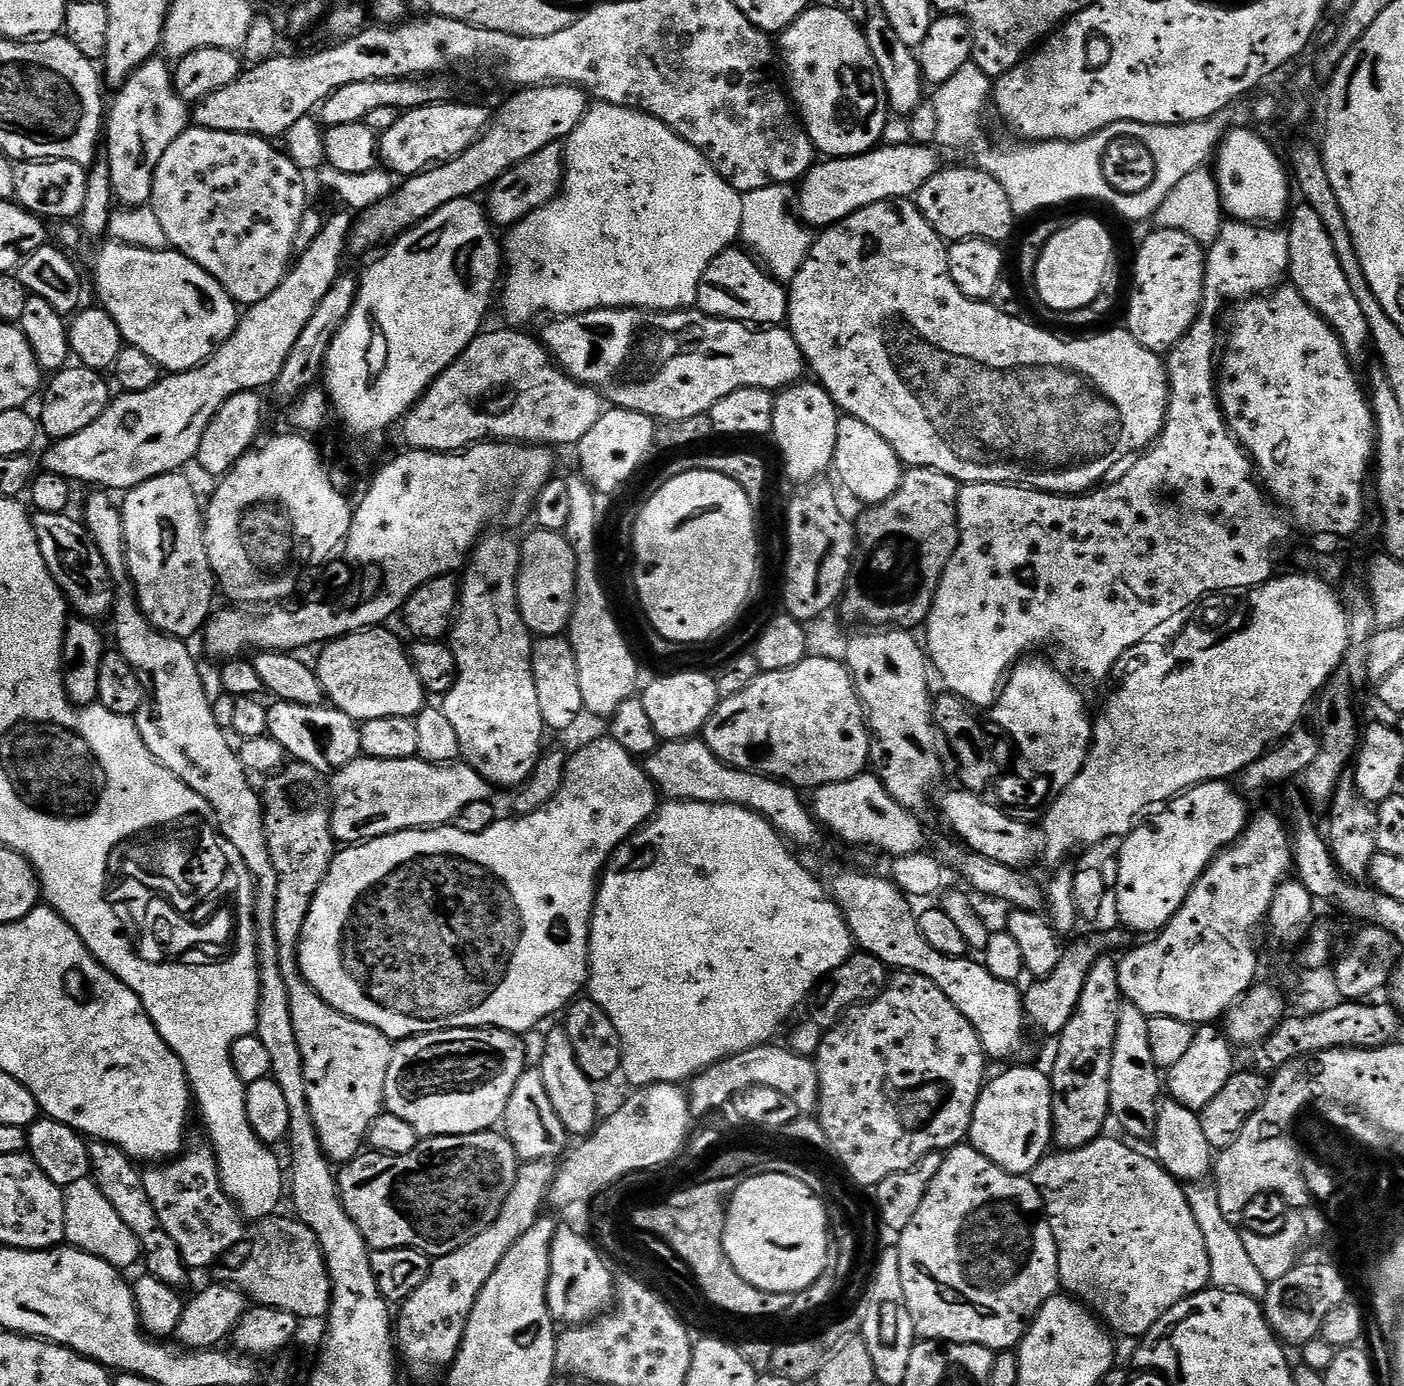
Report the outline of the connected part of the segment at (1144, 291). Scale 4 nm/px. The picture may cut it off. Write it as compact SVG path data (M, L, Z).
M1156 228L1140 244L1136 252L1136 269L1132 272L1132 297L1128 300L1128 324L1126 330L1146 350L1157 354L1171 352L1182 337L1192 329L1200 314L1200 302L1204 299L1205 249L1190 234L1178 230Z

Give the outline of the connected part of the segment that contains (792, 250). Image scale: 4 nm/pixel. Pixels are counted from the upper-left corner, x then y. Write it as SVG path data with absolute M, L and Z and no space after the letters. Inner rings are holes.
M783 184L762 186L742 195L739 243L760 261L773 279L781 282L792 281L798 270L802 270L802 262L806 262L814 239L813 229L809 228L799 215L794 214L790 207L793 200L793 189Z

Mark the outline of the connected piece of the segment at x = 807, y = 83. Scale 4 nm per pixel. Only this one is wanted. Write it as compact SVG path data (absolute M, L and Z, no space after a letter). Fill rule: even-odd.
M813 6L807 8L788 28L778 36L778 56L782 61L782 68L788 71L788 80L786 76L786 88L790 93L790 100L798 109L799 119L802 121L804 128L808 131L808 137L812 140L812 145L816 147L817 153L823 154L828 158L839 158L842 156L861 156L863 152L870 152L877 147L884 139L884 127L888 125L890 119L890 109L888 100L884 97L884 83L876 69L874 54L870 54L870 46L864 37L863 27L857 21L852 20L848 15L839 8L819 8Z

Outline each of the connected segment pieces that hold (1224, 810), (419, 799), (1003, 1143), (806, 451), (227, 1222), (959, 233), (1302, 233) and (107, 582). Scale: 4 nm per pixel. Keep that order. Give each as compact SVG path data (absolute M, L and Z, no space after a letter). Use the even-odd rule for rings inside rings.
M1207 780L1205 784L1196 784L1193 788L1189 788L1188 791L1181 792L1175 800L1171 801L1171 803L1161 811L1165 811L1161 816L1153 818L1152 824L1143 824L1144 822L1137 823L1132 831L1129 832L1127 836L1123 837L1121 844L1124 845L1121 846L1120 852L1118 852L1120 865L1118 866L1118 884L1114 889L1114 900L1116 896L1116 912L1120 915L1121 922L1125 924L1121 925L1123 925L1129 933L1148 932L1147 934L1156 934L1159 933L1161 928L1165 928L1165 926L1176 917L1176 913L1180 911L1180 908L1184 905L1184 900L1190 894L1190 890L1199 882L1200 875L1208 869L1213 858L1215 858L1219 852L1223 852L1225 848L1229 848L1234 841L1239 840L1240 835L1244 833L1250 819L1248 804L1243 800L1242 797L1244 796L1235 788L1236 793L1230 785L1231 783L1223 780Z
M361 758L350 762L331 777L330 811L332 814L332 834L341 845L364 844L374 838L389 836L395 832L409 832L415 828L438 828L455 821L456 815L470 802L482 802L494 792L493 785L463 762L454 764L431 764L419 758L411 760L373 760Z
M1012 1068L985 1083L970 1122L968 1140L990 1162L1015 1176L1028 1176L1049 1155L1052 1134L1052 1081L1047 1071Z
M818 382L789 384L775 397L774 422L772 432L776 444L780 447L780 456L784 459L784 472L796 483L796 486L807 486L824 471L833 467L834 446L838 438L836 423L841 413L830 394Z
M208 1146L191 1148L171 1162L145 1167L142 1173L155 1213L181 1252L184 1263L192 1270L211 1269L219 1265L231 1248L245 1243L246 1221L222 1186L216 1153Z
M941 167L940 171L930 178L917 190L914 203L917 204L919 215L930 222L930 226L945 241L954 240L990 240L993 242L1004 242L1004 239L1012 232L1012 227L1018 223L1018 217L1010 206L1010 198L1006 198L1006 190L1002 190L1002 182L998 182L989 172L984 172L978 167L948 168Z
M1300 202L1297 205L1297 208L1295 205L1291 209L1286 220L1290 246L1288 276L1291 287L1297 288L1307 304L1336 331L1348 359L1353 362L1359 362L1360 359L1363 361L1369 355L1367 352L1370 352L1370 337L1362 306L1358 306L1358 298L1354 298L1354 290L1350 290L1350 282L1346 282L1346 273L1338 262L1334 242L1330 242L1330 233L1318 219L1318 213L1310 210L1306 203Z
M36 512L32 516L34 534L40 543L42 558L46 558L46 566L54 578L54 582L64 592L71 611L77 617L93 622L103 621L103 616L113 611L116 607L117 587L112 583L112 575L94 542L79 519L72 514L59 512L46 514Z

